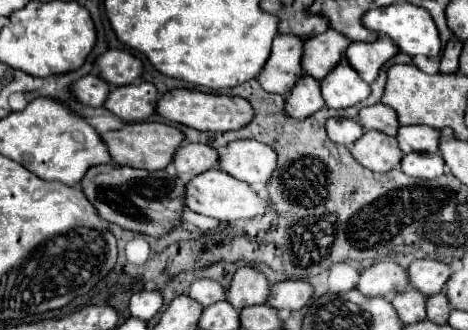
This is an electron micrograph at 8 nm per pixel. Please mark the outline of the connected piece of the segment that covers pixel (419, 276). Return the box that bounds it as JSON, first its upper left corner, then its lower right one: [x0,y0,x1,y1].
[407,259,451,295]

